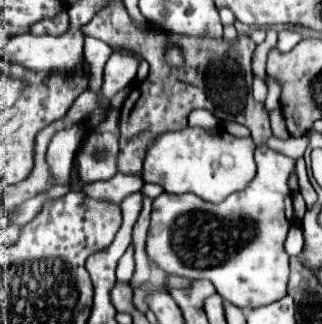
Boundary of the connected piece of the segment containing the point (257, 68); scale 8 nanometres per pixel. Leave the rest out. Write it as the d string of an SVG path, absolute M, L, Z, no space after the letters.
M268 28L268 36L262 44L258 44L258 48L254 50L254 56L252 56L252 72L254 76L266 80L266 56L270 52L270 48L276 44L278 40L278 30L274 28Z

